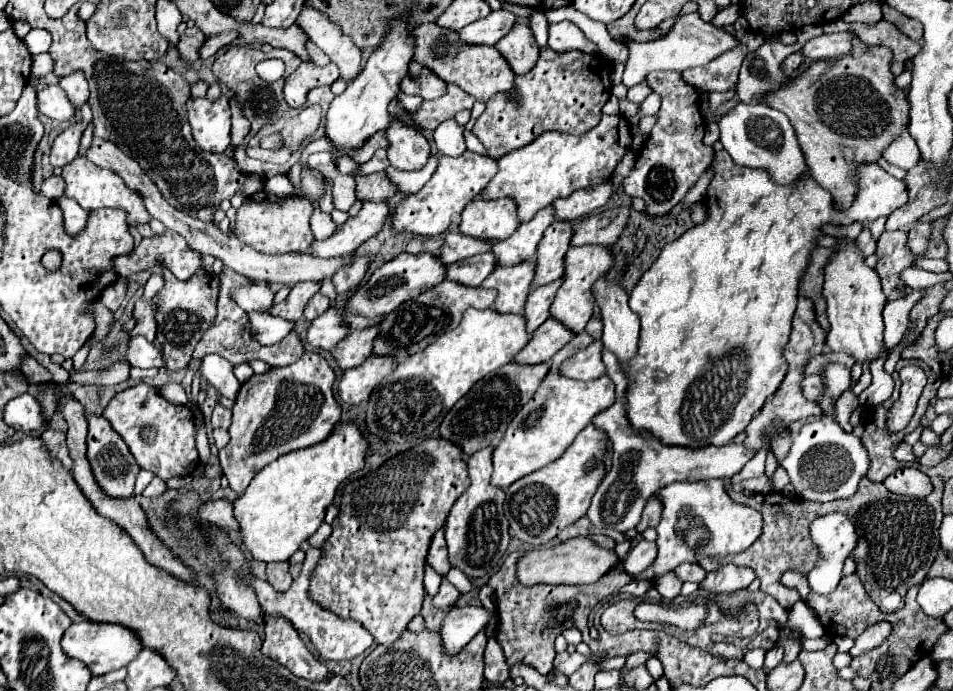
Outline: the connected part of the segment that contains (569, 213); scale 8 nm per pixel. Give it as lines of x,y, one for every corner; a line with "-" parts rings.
606,182
606,184
598,184
594,188
582,188
568,198
554,200
552,206
560,220
576,220
580,216
590,214
596,208
602,208
610,200
612,192
614,192
614,186
610,182

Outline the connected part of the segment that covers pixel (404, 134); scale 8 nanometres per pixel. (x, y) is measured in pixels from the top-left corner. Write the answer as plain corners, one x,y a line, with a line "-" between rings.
392,118
390,128
386,128
386,140
388,162
396,170
420,170
426,166
430,144
418,128
404,124
400,118

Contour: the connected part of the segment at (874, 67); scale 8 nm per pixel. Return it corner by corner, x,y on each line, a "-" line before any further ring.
868,46
868,50
860,56
848,54
838,60
812,62
804,72
788,78
782,88
778,88
776,92
770,90
764,96
764,102
770,104
770,108
776,108
790,118
808,170
822,188
832,192
838,208
848,208
852,204
856,188
850,174
854,172
854,168
862,162
876,162
882,152
908,128
908,94
894,84
894,74
890,70
892,60
894,54
890,48

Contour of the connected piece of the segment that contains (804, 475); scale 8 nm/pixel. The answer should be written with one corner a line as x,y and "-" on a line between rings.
830,364
830,368
824,372
824,378
826,396
818,400
824,416
802,426
802,430
794,436
794,444
788,456
782,462
782,468
788,472
796,496
803,500
833,501
852,496
858,489
860,478
866,476
870,462
860,438
846,434
832,414
836,398
850,388
850,370
842,364

